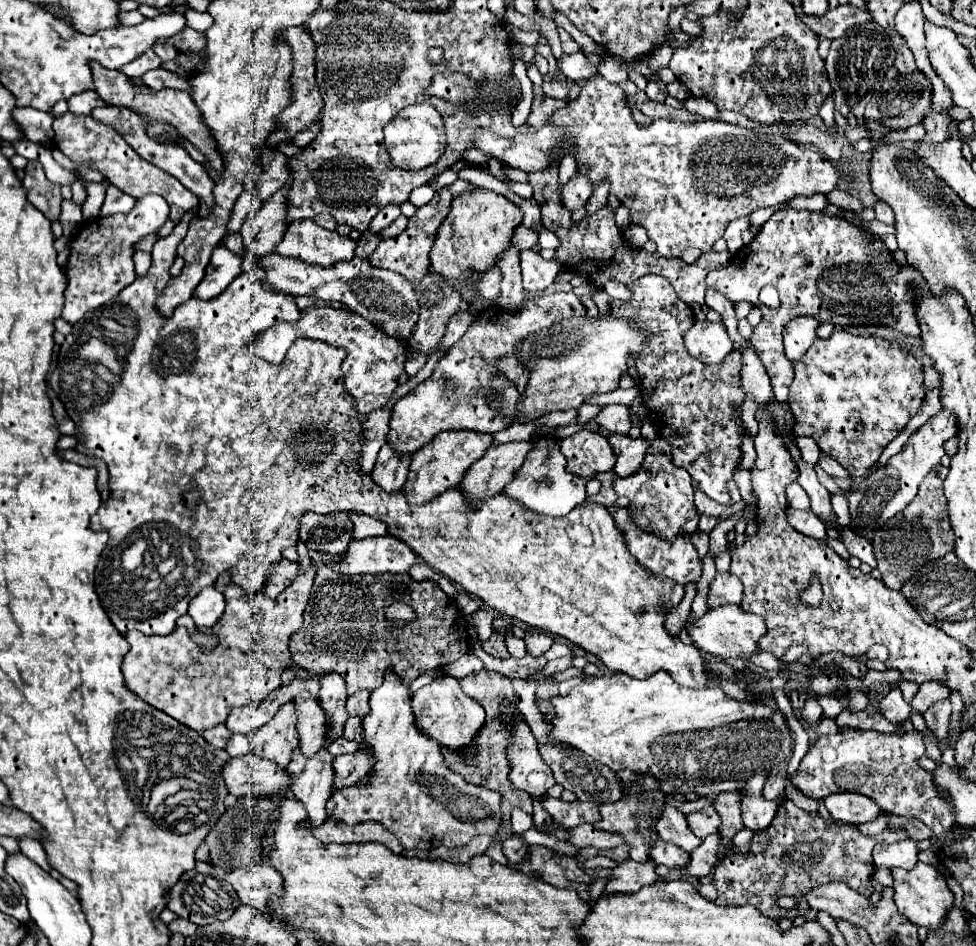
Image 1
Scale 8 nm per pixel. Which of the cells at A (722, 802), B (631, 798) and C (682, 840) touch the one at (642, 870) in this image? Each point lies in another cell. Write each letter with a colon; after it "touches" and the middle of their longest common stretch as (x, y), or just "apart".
A: apart
B: touches (639, 861)
C: apart

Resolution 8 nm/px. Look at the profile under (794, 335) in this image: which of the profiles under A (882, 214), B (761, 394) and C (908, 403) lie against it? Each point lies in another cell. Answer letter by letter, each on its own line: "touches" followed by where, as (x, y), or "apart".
A: apart
B: apart
C: touches (805, 352)

